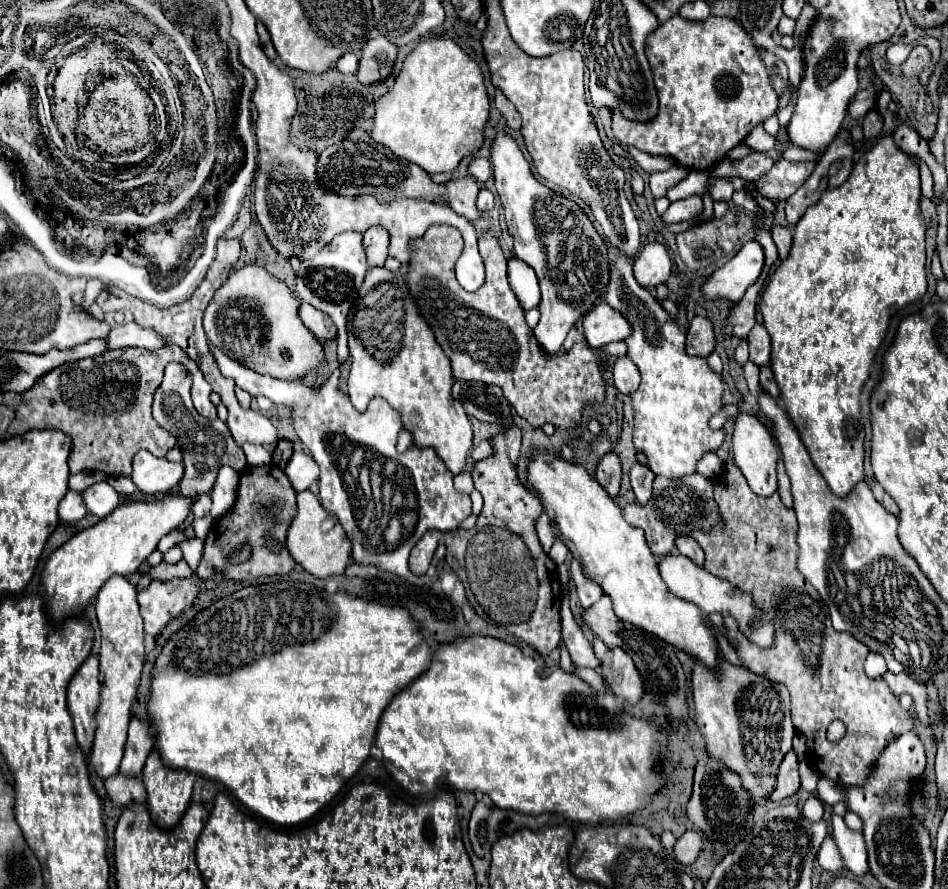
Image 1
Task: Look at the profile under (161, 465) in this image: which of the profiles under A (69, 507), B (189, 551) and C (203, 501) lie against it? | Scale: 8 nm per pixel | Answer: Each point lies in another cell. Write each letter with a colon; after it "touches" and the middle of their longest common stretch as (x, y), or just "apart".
A: apart
B: apart
C: apart

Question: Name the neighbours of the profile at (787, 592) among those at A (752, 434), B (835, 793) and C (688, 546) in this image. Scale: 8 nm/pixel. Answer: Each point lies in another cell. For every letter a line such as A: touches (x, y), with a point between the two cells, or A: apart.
A: touches (748, 483)
B: touches (834, 781)
C: touches (700, 548)

